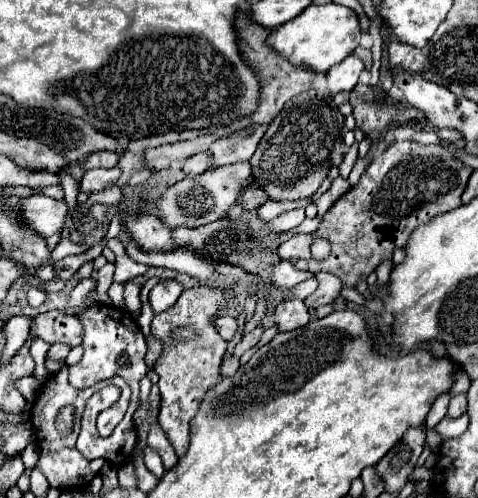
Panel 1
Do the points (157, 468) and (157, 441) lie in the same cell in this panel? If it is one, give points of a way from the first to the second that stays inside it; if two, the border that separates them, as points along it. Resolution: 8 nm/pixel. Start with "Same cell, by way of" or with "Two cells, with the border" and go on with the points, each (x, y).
Two cells, with the border (145, 447), (155, 450), (160, 455), (165, 470)

